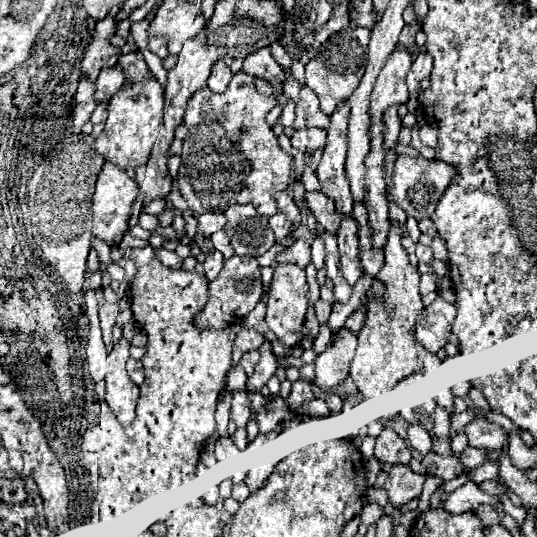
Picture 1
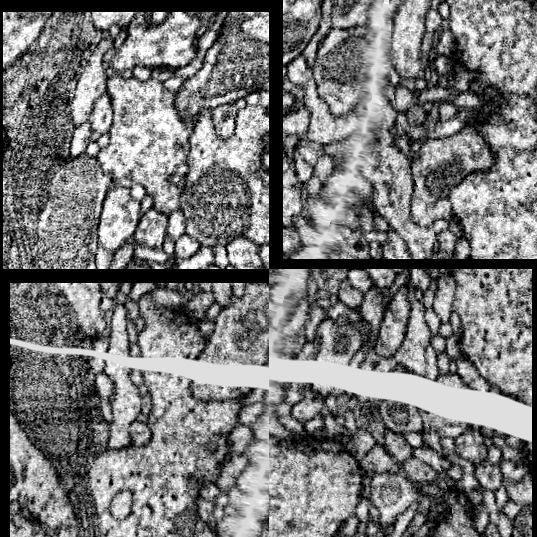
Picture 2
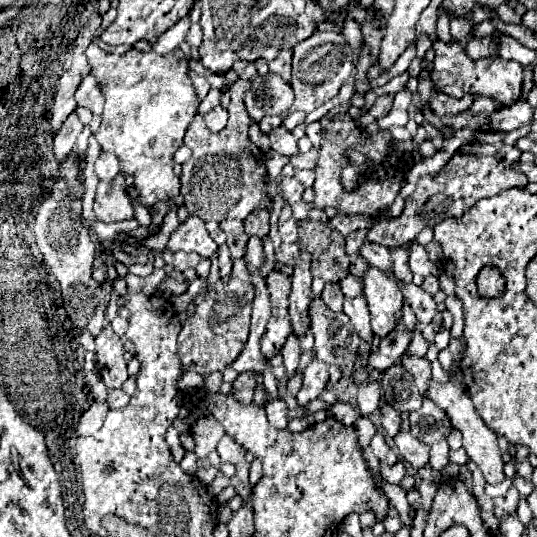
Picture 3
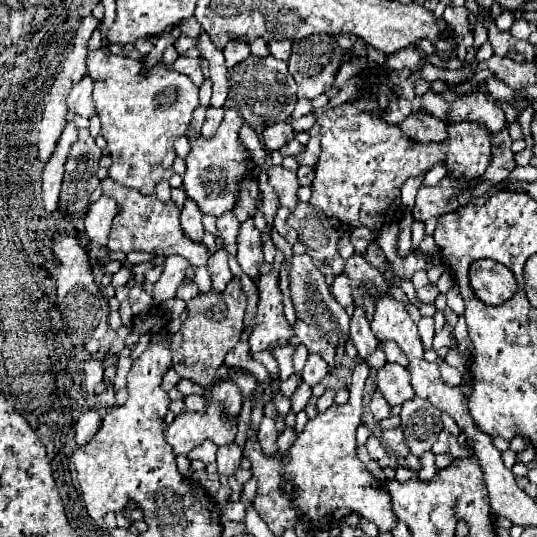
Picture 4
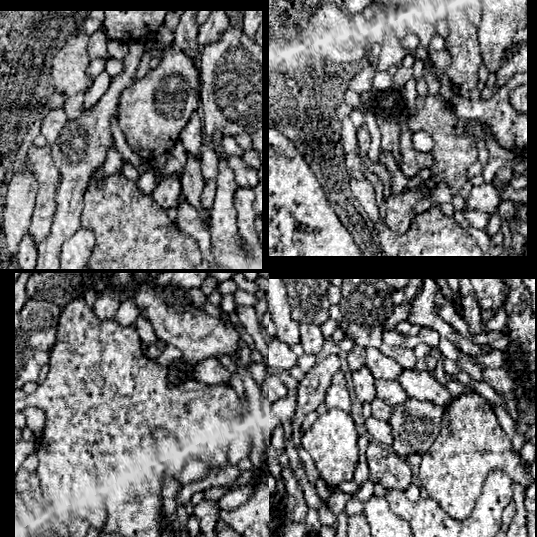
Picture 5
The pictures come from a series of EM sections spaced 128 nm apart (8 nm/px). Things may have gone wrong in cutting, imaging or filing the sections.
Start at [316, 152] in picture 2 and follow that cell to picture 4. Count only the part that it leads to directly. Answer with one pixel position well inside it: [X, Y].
[275, 136]

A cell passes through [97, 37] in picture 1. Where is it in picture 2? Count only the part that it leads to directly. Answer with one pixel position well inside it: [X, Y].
[91, 85]

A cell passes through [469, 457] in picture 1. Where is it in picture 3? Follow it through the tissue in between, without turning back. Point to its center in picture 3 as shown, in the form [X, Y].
[481, 443]

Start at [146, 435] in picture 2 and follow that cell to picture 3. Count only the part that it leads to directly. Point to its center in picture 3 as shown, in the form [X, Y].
[117, 399]

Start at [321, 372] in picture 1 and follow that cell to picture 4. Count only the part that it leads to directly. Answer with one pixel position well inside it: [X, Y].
[312, 297]

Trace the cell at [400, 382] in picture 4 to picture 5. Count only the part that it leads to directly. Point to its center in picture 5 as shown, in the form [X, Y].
[393, 394]

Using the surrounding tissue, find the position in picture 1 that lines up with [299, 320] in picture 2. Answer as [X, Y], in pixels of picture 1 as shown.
[301, 308]

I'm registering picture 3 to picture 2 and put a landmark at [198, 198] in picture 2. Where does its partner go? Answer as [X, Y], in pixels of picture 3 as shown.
[194, 181]

